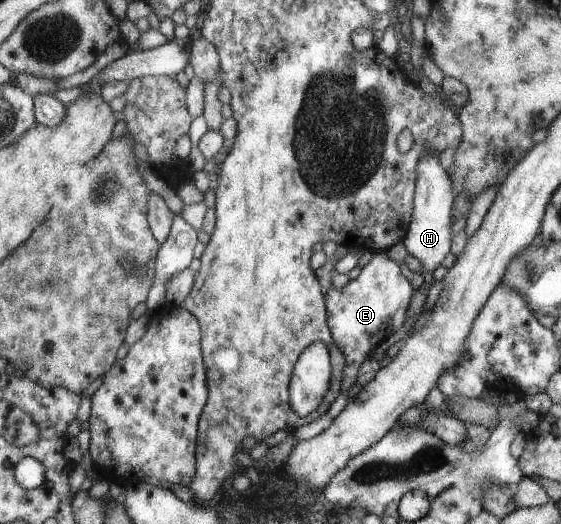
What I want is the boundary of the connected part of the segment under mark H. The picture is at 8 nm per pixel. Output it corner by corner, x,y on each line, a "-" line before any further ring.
427,149
417,164
416,188
414,190
414,203
412,205
412,220
407,228
407,234
401,240
406,252
416,257
420,262
422,272
435,271
442,258
450,250
450,208
454,202
455,193
452,190
452,183
446,172
440,168
438,155
433,149

